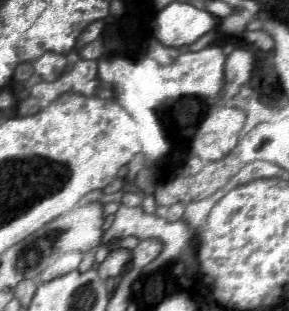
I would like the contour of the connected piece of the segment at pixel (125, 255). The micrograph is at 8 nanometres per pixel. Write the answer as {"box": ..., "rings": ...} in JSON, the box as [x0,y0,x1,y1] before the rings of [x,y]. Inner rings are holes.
{"box":[97,248,131,280],"rings":[[[125,248],[111,250],[109,256],[105,258],[105,262],[101,262],[97,266],[99,278],[101,280],[107,280],[107,278],[117,278],[117,276],[125,274],[129,262],[131,262],[131,250],[125,250]]]}

